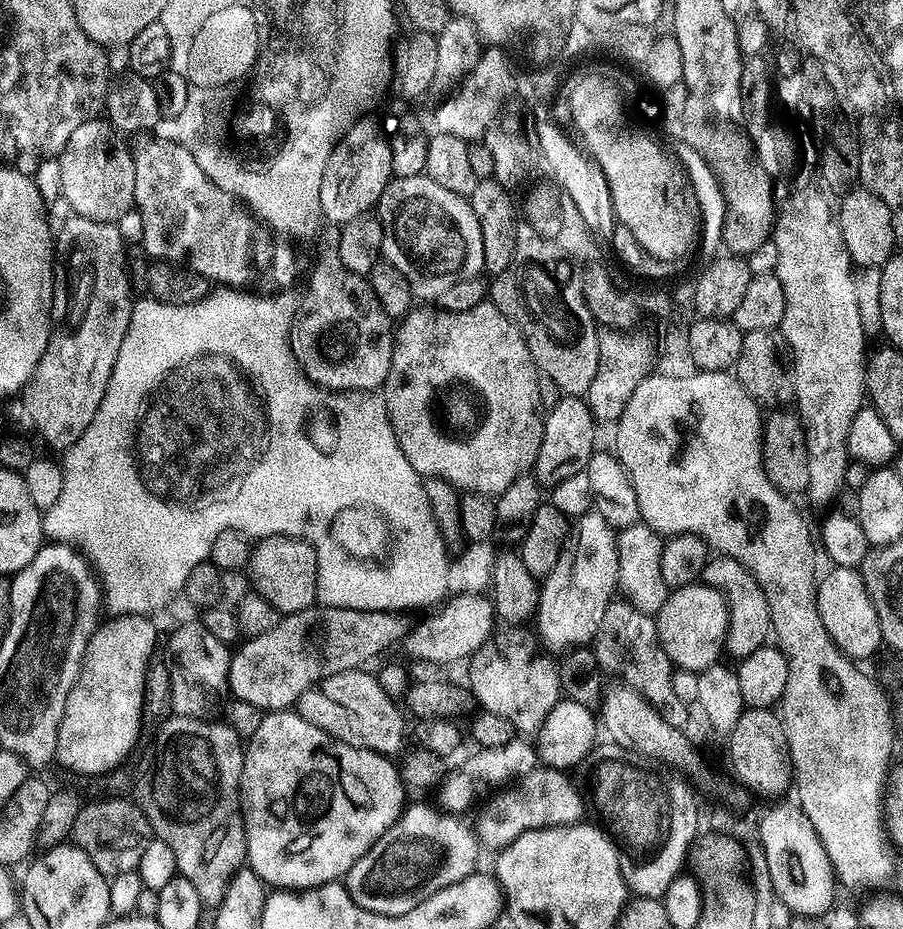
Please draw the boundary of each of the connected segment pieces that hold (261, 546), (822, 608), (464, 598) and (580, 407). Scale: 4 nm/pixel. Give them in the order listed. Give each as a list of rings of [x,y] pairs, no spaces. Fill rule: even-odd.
[[[266,536],[252,545],[246,569],[251,591],[258,593],[281,614],[297,612],[317,603],[318,558],[312,545],[298,536]]]
[[[829,567],[829,572],[819,577],[816,586],[816,610],[826,628],[826,634],[840,647],[841,652],[853,662],[861,662],[867,656],[875,654],[882,648],[878,614],[874,614],[874,602],[870,602],[870,594],[866,594],[866,586],[862,582],[856,568]]]
[[[481,593],[453,595],[428,615],[432,614],[433,616],[426,617],[421,624],[416,624],[413,628],[411,625],[410,631],[402,641],[402,648],[405,648],[414,659],[425,660],[428,664],[467,661],[491,638],[498,624],[496,607],[487,595]]]
[[[561,395],[557,404],[547,409],[544,416],[544,429],[538,446],[538,458],[534,465],[534,475],[538,483],[545,489],[551,490],[565,478],[574,478],[574,474],[585,471],[594,453],[596,428],[596,419],[588,409],[587,399]]]

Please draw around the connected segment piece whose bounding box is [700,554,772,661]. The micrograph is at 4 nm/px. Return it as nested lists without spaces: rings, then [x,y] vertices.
[[[713,555],[706,562],[700,580],[721,592],[728,604],[728,629],[724,639],[727,655],[736,656],[737,661],[745,660],[747,656],[754,654],[754,650],[769,643],[772,636],[770,606],[766,602],[766,594],[762,594],[762,586],[758,586],[754,574],[750,574],[750,570],[742,566],[742,562],[729,556]]]

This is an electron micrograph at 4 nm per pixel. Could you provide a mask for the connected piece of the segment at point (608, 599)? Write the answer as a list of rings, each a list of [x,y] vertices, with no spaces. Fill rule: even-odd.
[[[595,510],[579,517],[564,539],[558,560],[543,577],[539,585],[540,602],[534,613],[534,628],[551,651],[560,652],[569,646],[588,646],[595,641],[602,614],[606,614],[606,606],[612,604],[620,583],[616,533],[617,529],[608,527],[606,518]]]

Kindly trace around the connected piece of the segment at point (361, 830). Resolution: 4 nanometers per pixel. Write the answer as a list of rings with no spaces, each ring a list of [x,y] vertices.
[[[281,710],[279,712],[268,712],[262,718],[262,723],[258,725],[258,730],[247,737],[244,750],[244,765],[242,766],[242,778],[240,779],[240,808],[244,811],[244,833],[246,834],[246,857],[247,867],[258,874],[258,878],[264,881],[265,885],[276,890],[299,890],[302,888],[317,888],[323,884],[334,884],[343,881],[347,877],[348,871],[390,830],[393,822],[400,817],[400,813],[406,806],[404,792],[406,785],[402,779],[402,772],[399,767],[389,757],[379,756],[376,752],[371,752],[365,748],[351,748],[346,742],[335,740],[330,734],[326,734],[318,726],[306,722],[306,718],[300,716],[296,710]]]

